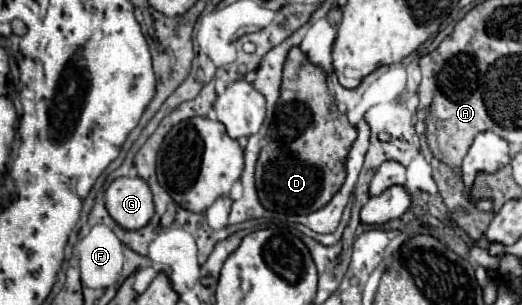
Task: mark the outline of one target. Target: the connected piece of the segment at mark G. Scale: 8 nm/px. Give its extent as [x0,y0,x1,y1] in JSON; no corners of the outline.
[105,178,155,230]

